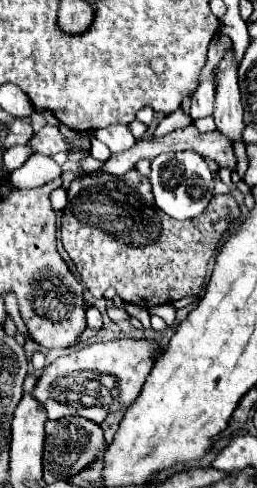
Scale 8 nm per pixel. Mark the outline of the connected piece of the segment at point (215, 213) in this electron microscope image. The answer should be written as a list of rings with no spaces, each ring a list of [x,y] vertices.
[[[135,168],[123,176],[83,174],[71,182],[67,196],[69,204],[63,210],[61,218],[61,242],[73,260],[85,288],[95,298],[103,298],[105,290],[113,286],[125,302],[137,304],[141,308],[153,308],[199,294],[205,284],[209,258],[217,252],[231,220],[239,216],[239,206],[231,194],[215,194],[215,198],[197,218],[185,222],[171,220],[163,210],[155,206],[149,180]]]

